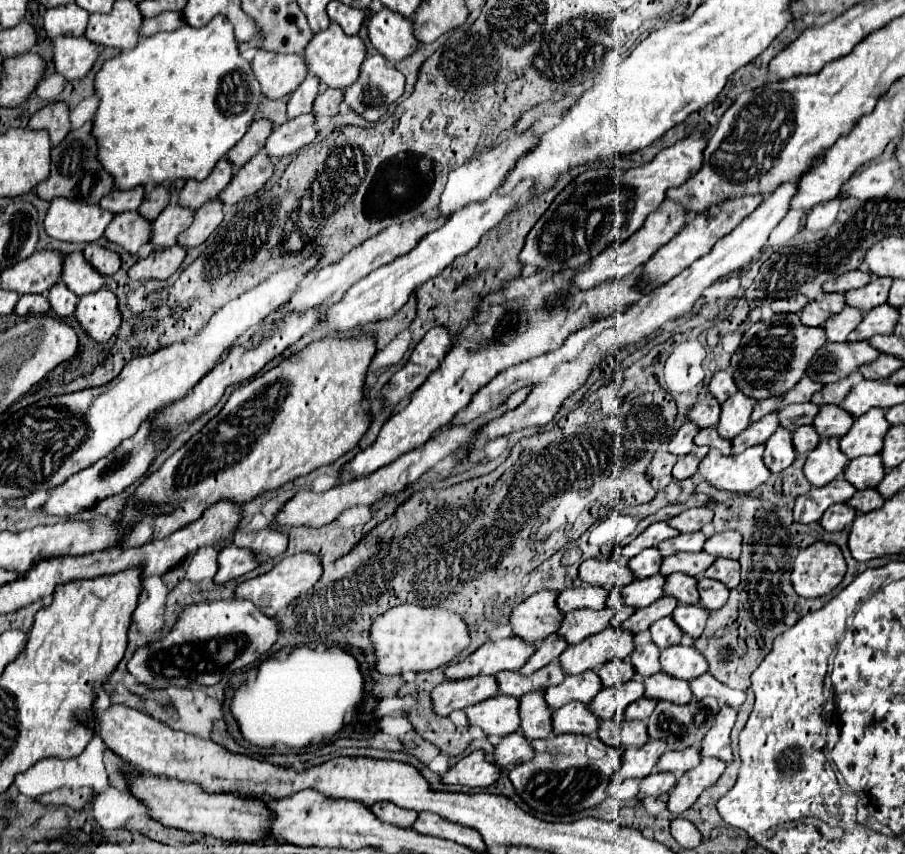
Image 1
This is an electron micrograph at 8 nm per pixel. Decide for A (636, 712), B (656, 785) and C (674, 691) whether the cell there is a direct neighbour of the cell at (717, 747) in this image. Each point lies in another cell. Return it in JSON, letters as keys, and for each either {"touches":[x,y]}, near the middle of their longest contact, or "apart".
{"A":"apart","B":"apart","C":"apart"}

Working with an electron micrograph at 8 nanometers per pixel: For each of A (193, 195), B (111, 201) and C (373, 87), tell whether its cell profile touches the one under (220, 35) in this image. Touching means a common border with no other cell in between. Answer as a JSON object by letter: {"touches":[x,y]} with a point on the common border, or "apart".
{"A":{"touches":[207,175]},"B":{"touches":[129,190]},"C":"apart"}

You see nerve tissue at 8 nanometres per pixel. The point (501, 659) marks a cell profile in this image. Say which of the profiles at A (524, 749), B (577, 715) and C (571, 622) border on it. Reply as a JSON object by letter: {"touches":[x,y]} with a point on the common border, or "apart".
{"A":"apart","B":"apart","C":"apart"}

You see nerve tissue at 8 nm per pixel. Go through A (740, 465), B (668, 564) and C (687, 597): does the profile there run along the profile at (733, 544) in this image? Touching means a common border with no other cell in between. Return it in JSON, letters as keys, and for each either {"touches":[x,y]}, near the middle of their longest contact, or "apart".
{"A":"apart","B":{"touches":[708,553]},"C":"apart"}

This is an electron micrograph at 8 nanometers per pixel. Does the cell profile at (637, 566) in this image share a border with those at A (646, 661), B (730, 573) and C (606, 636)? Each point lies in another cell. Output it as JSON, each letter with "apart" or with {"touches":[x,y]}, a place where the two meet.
{"A":"apart","B":"apart","C":"apart"}

